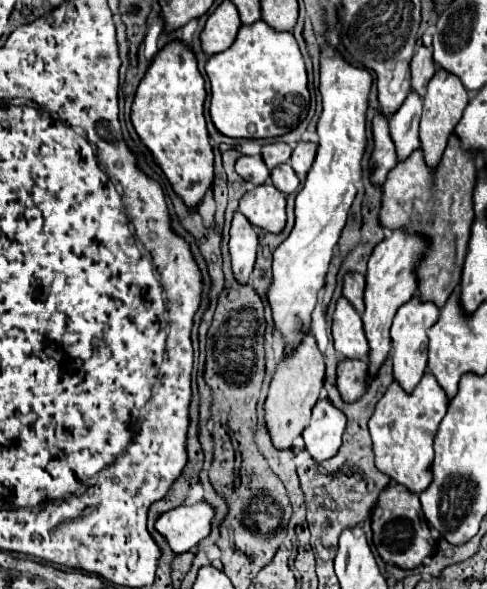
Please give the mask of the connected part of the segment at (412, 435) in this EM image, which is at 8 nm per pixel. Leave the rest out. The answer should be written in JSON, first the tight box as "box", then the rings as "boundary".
{"box":[370,371,446,493],"boundary":[[[426,371],[422,381],[408,395],[398,383],[392,383],[384,397],[378,401],[374,415],[370,417],[370,435],[376,467],[386,473],[392,481],[404,485],[410,493],[422,493],[432,481],[432,441],[440,421],[446,415],[446,409],[446,397],[442,397],[438,383]]]}

